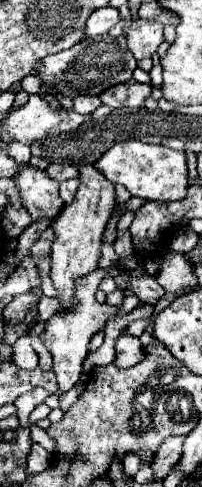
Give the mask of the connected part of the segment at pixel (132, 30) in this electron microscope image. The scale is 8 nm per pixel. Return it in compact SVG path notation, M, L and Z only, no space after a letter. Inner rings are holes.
M136 19L126 29L128 49L132 49L136 59L156 57L156 49L164 41L164 27L160 23L148 23L146 19Z

